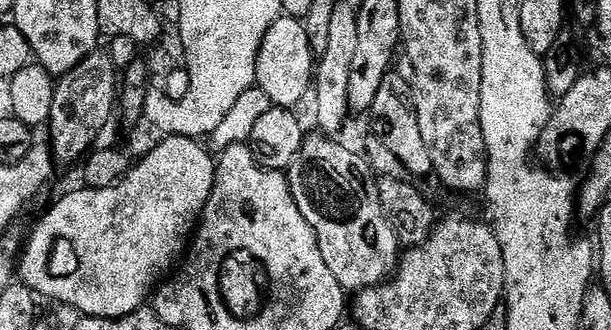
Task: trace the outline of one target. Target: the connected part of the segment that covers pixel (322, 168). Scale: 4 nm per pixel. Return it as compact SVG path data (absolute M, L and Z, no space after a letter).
M305 136L304 146L296 156L296 162L286 171L288 181L292 184L292 193L306 223L310 223L316 233L322 255L341 287L346 291L359 291L383 285L395 274L402 261L402 237L380 201L378 177L366 168L362 157L360 162L354 150L339 145L340 141L331 136L317 136Z

